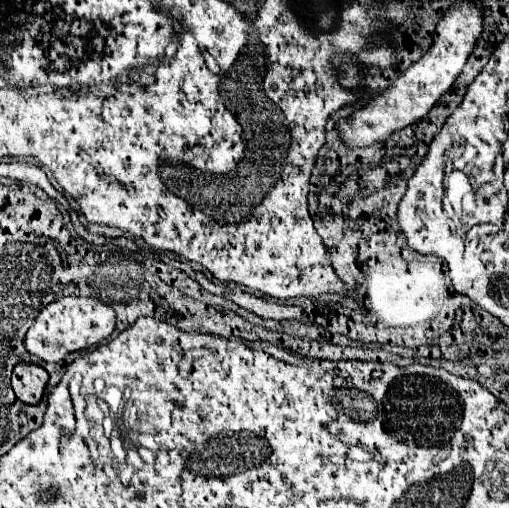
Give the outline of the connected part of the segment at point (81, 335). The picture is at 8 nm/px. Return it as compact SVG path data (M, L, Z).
M83 296L59 298L41 310L35 324L27 332L25 346L31 354L39 356L45 362L59 362L71 352L97 346L101 340L109 338L115 330L115 322L117 322L115 310L97 298L83 298Z

